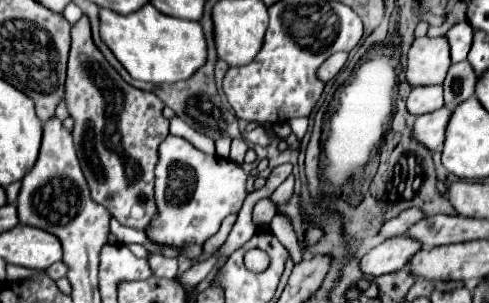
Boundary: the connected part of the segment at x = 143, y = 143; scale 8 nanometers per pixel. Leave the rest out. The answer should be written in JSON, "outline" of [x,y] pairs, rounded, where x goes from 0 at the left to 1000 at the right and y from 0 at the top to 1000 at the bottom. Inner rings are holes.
{"outline":[[[170,53],[157,86],[149,86],[141,224],[137,224],[137,277],[133,277],[133,330],[141,376],[153,396],[149,462],[157,488],[157,521],[166,561],[186,620],[186,647],[198,673],[211,673],[231,719],[239,719],[252,746],[268,746],[280,759],[297,759],[297,746],[317,713],[317,653],[313,653],[313,561],[325,528],[325,475],[346,449],[346,396],[333,383],[337,343],[313,310],[297,297],[280,297],[252,271],[252,257],[223,218],[211,178],[198,165],[186,125],[182,66]]]}

